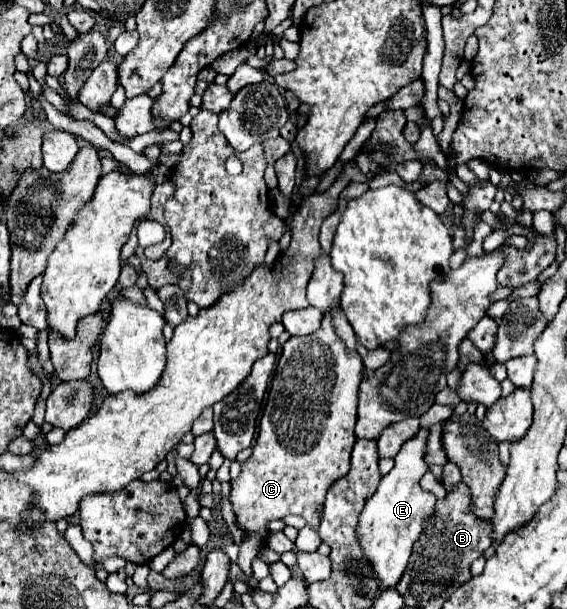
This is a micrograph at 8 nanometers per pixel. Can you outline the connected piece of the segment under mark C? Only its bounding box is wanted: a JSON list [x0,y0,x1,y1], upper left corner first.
[229,309,363,541]

